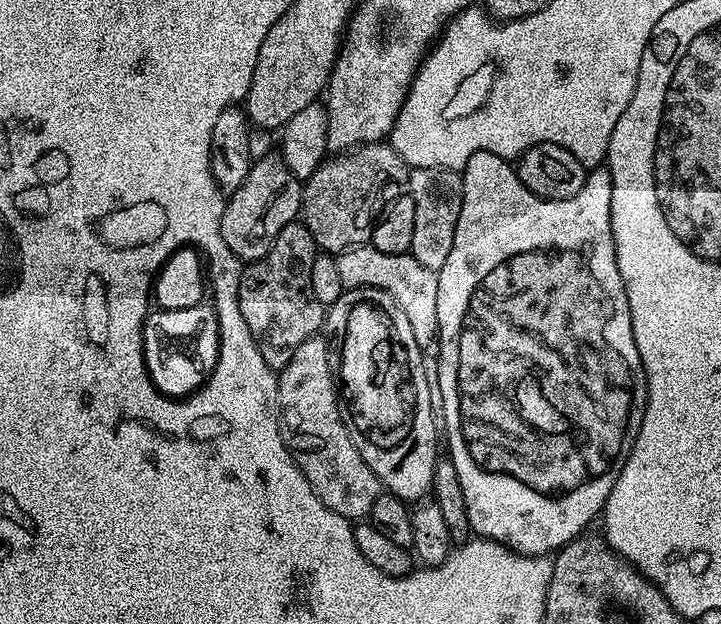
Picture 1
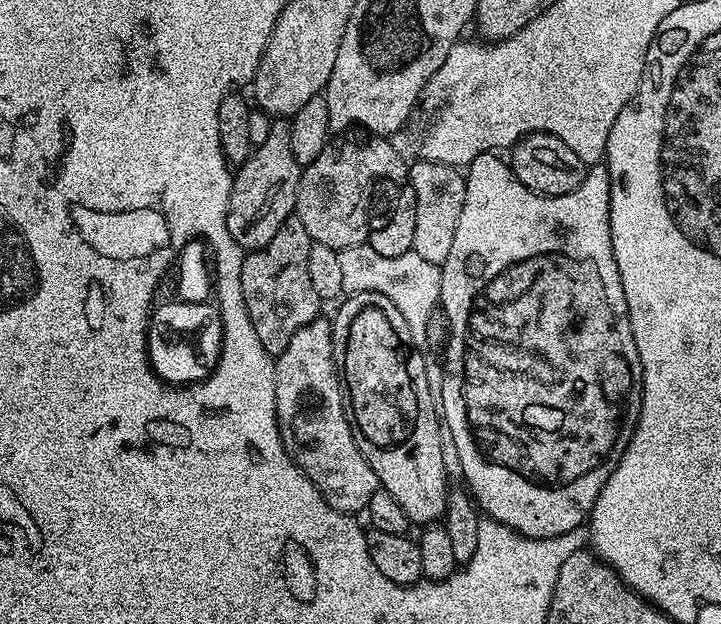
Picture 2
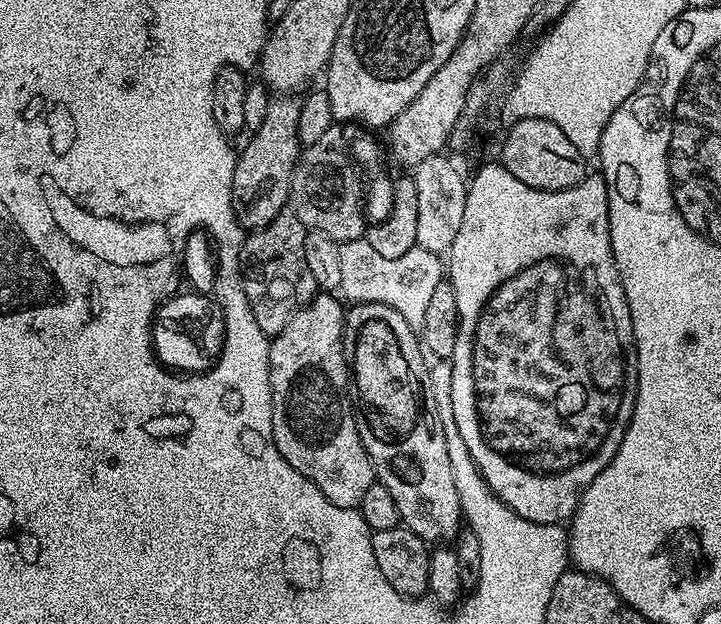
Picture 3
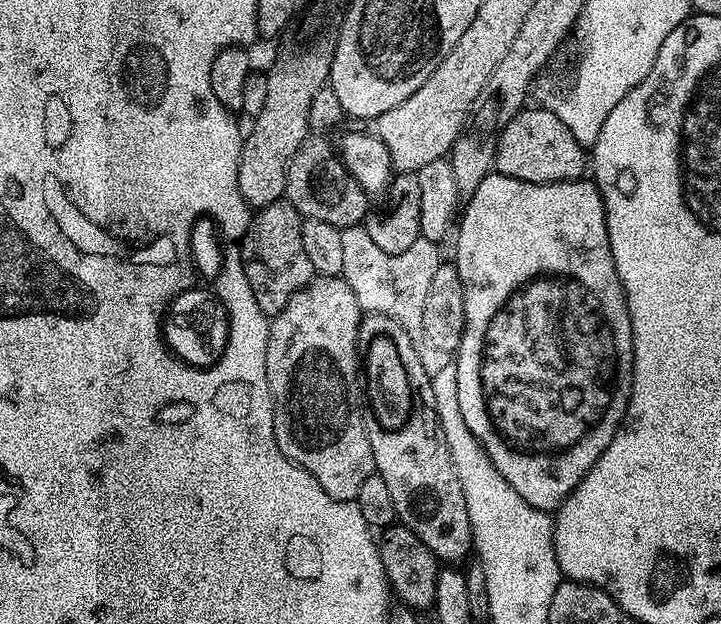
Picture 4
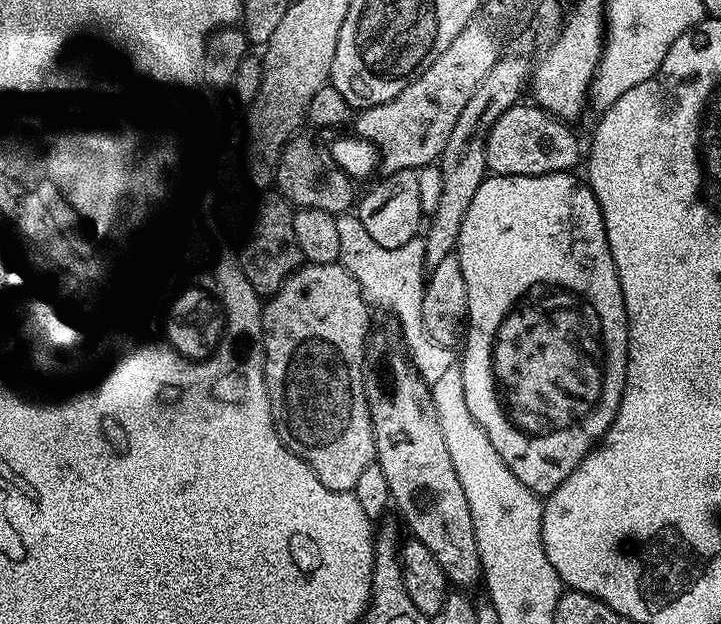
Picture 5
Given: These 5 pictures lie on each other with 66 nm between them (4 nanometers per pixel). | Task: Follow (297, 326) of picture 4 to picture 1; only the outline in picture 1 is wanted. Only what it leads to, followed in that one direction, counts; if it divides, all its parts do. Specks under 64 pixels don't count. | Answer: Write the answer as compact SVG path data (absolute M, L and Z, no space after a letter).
M317 334L299 344L294 358L279 369L276 403L280 437L322 503L356 522L371 513L382 485L374 470L366 466L362 454L358 454L348 433L345 413L341 405L336 405L338 380L334 375L334 356L328 353L328 344L322 337Z

